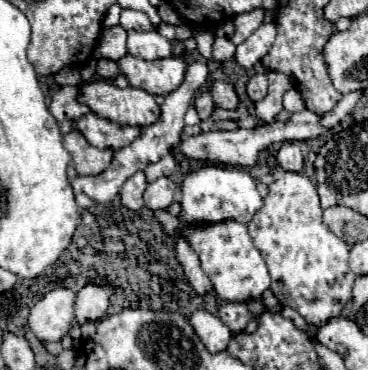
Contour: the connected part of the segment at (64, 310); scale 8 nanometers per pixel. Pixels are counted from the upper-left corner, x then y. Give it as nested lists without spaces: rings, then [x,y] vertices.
[[[58,287],[46,293],[30,311],[30,331],[46,345],[62,341],[68,335],[74,319],[74,299],[76,295],[70,289]]]

